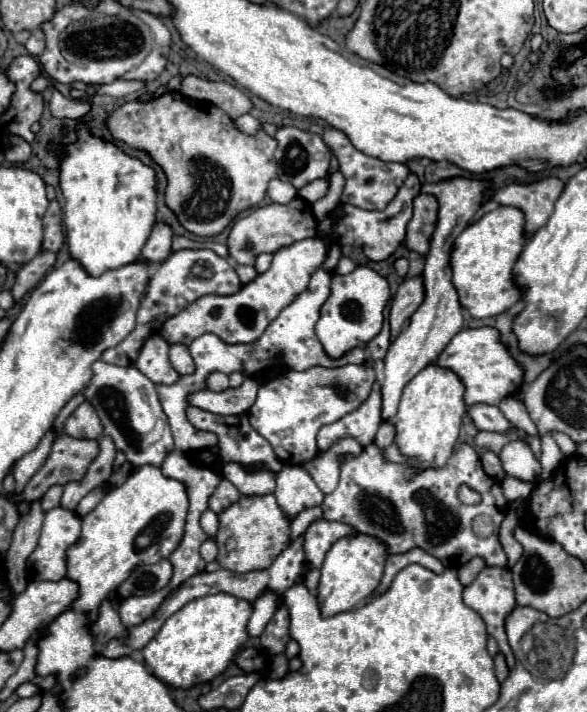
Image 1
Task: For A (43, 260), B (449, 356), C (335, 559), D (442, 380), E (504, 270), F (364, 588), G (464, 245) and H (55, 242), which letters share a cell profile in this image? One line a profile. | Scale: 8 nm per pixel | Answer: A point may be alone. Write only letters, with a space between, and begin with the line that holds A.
A
B
C F
D
E G
H

